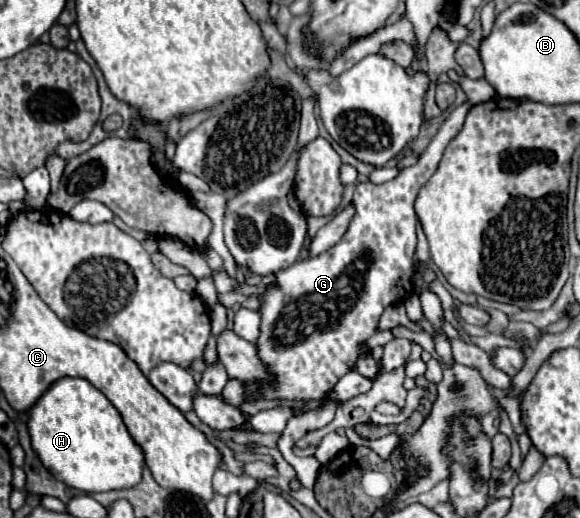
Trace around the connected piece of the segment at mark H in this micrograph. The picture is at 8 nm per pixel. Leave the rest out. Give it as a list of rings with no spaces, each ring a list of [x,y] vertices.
[[[61,378],[29,410],[31,444],[43,466],[61,482],[81,492],[133,488],[141,482],[145,454],[129,434],[117,408],[83,378]]]

